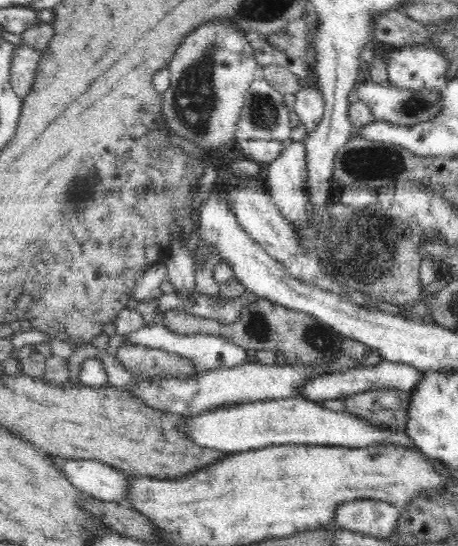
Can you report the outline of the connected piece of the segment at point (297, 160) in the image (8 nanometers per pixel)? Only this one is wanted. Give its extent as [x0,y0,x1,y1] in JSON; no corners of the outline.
[264,140,313,229]

